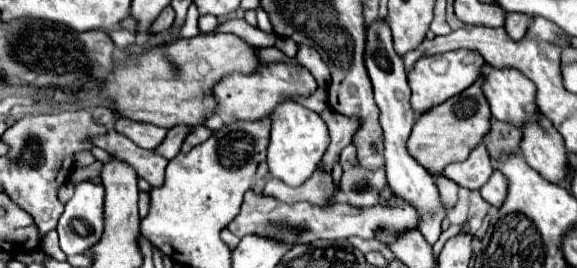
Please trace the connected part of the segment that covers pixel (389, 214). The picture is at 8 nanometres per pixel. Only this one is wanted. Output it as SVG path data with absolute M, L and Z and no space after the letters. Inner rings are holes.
M248 190L244 196L244 204L240 214L230 222L228 230L244 238L248 234L260 234L264 238L280 238L280 242L290 242L294 244L304 244L304 242L314 242L314 240L338 240L338 238L350 238L350 236L360 236L360 238L376 238L382 244L394 242L394 238L406 230L412 230L418 226L418 214L416 210L408 204L396 198L396 206L372 206L372 208L354 208L350 204L334 204L334 206L312 206L308 202L298 202L298 204L284 204L280 200L274 200L270 196L256 194L254 190Z

